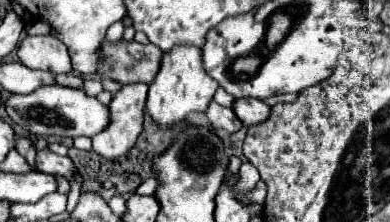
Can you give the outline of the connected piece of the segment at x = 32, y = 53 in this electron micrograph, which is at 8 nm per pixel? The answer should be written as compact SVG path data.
M28 36L18 46L18 58L32 70L72 72L68 48L54 36Z

